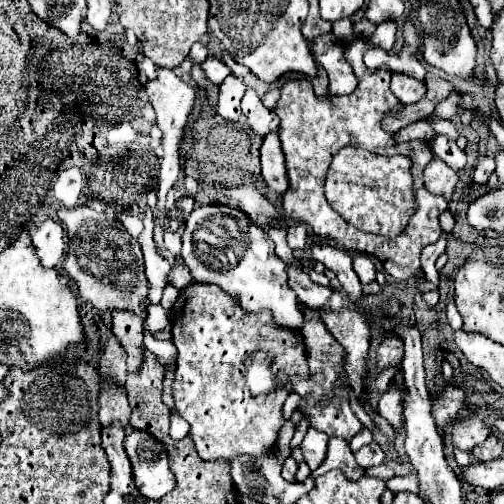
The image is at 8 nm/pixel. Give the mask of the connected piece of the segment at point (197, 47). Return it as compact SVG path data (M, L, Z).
M195 43L190 50L189 56L185 59L185 61L180 65L180 70L182 74L186 74L186 72L191 71L191 67L193 64L201 64L203 63L208 56L208 50L206 46L201 43Z

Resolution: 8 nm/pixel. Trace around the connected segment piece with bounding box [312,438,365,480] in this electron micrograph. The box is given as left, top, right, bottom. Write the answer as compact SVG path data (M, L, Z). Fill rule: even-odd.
M329 438L327 458L323 460L323 464L315 472L312 472L312 475L315 478L315 476L325 474L327 470L335 470L335 468L339 468L349 480L359 480L365 474L365 470L359 468L359 464L355 462L349 444L339 438Z

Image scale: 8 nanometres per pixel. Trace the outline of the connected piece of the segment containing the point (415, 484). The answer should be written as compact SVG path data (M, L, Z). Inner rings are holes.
M411 474L409 476L395 475L393 478L386 481L386 487L395 493L411 491L418 495L420 492L419 481L416 474Z

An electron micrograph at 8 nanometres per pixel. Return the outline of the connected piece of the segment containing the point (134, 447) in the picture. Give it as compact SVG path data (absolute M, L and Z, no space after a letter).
M131 432L125 436L123 448L131 460L135 484L149 500L159 500L175 488L175 476L167 466L167 452L147 432Z

